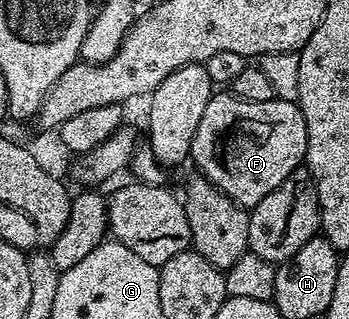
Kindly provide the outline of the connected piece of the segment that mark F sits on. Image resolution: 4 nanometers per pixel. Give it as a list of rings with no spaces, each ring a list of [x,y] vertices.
[[[216,93],[202,112],[202,121],[198,121],[198,133],[194,133],[190,159],[193,164],[196,162],[195,170],[209,179],[219,191],[240,207],[251,209],[262,201],[262,197],[266,197],[266,193],[274,193],[274,189],[278,189],[290,173],[302,166],[307,144],[306,121],[296,103],[278,98],[251,103],[237,99],[231,93]]]

